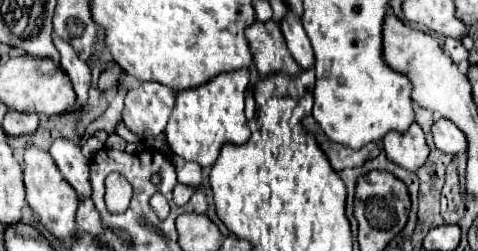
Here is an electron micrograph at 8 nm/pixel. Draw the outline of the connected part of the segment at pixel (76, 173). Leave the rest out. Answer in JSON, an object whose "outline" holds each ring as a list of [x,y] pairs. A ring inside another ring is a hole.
{"outline":[[[56,139],[50,147],[50,155],[54,157],[60,173],[68,179],[68,183],[76,189],[80,197],[90,197],[90,165],[88,159],[82,155],[80,147],[68,139]]]}

